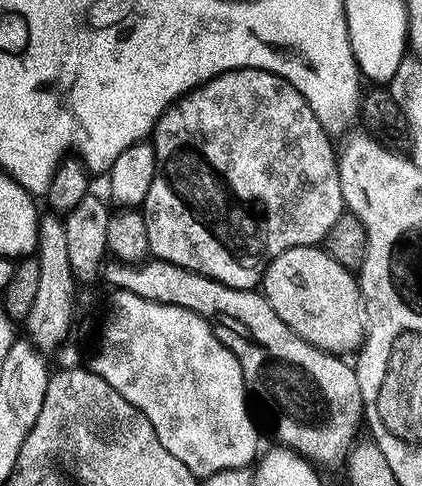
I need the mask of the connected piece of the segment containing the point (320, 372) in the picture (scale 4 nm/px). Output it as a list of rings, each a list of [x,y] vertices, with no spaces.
[[[113,258],[102,265],[103,281],[111,284],[111,289],[131,291],[132,294],[146,298],[149,302],[178,304],[184,310],[194,311],[200,318],[210,324],[216,338],[236,356],[236,361],[243,371],[247,389],[258,395],[258,400],[270,411],[274,419],[274,432],[285,447],[294,449],[306,460],[315,465],[338,464],[345,461],[350,448],[359,437],[358,423],[364,417],[364,409],[357,382],[355,369],[345,364],[341,355],[325,352],[312,346],[304,338],[300,338],[286,325],[284,318],[272,310],[261,291],[248,288],[229,288],[199,272],[189,272],[187,268],[176,266],[172,262],[164,262],[153,258],[140,264],[123,264]]]

